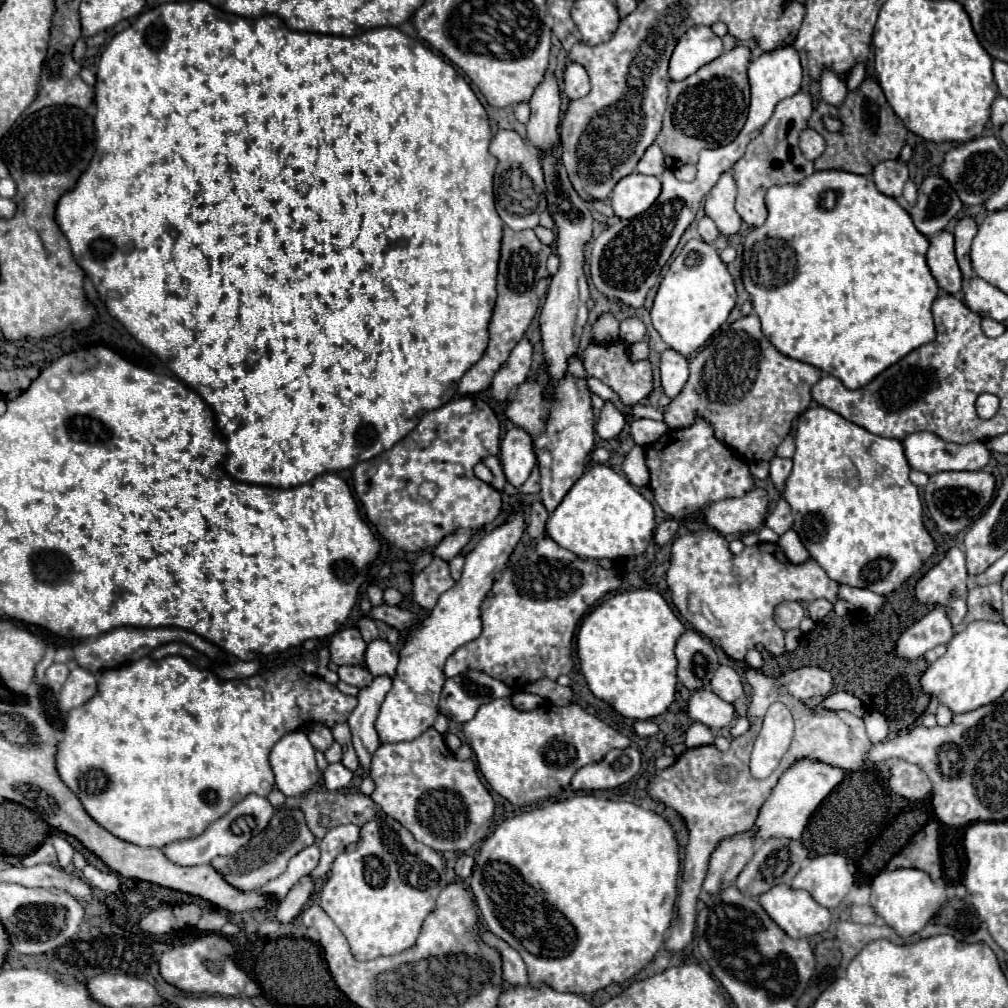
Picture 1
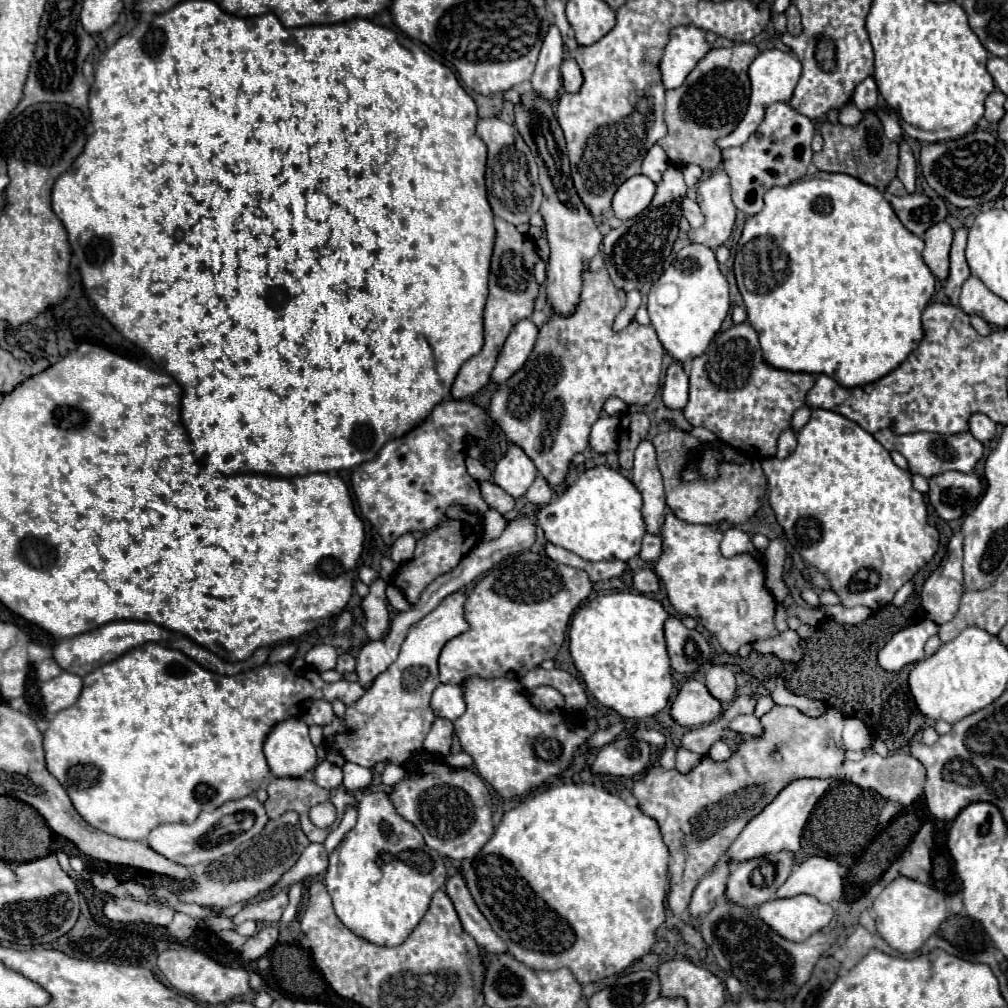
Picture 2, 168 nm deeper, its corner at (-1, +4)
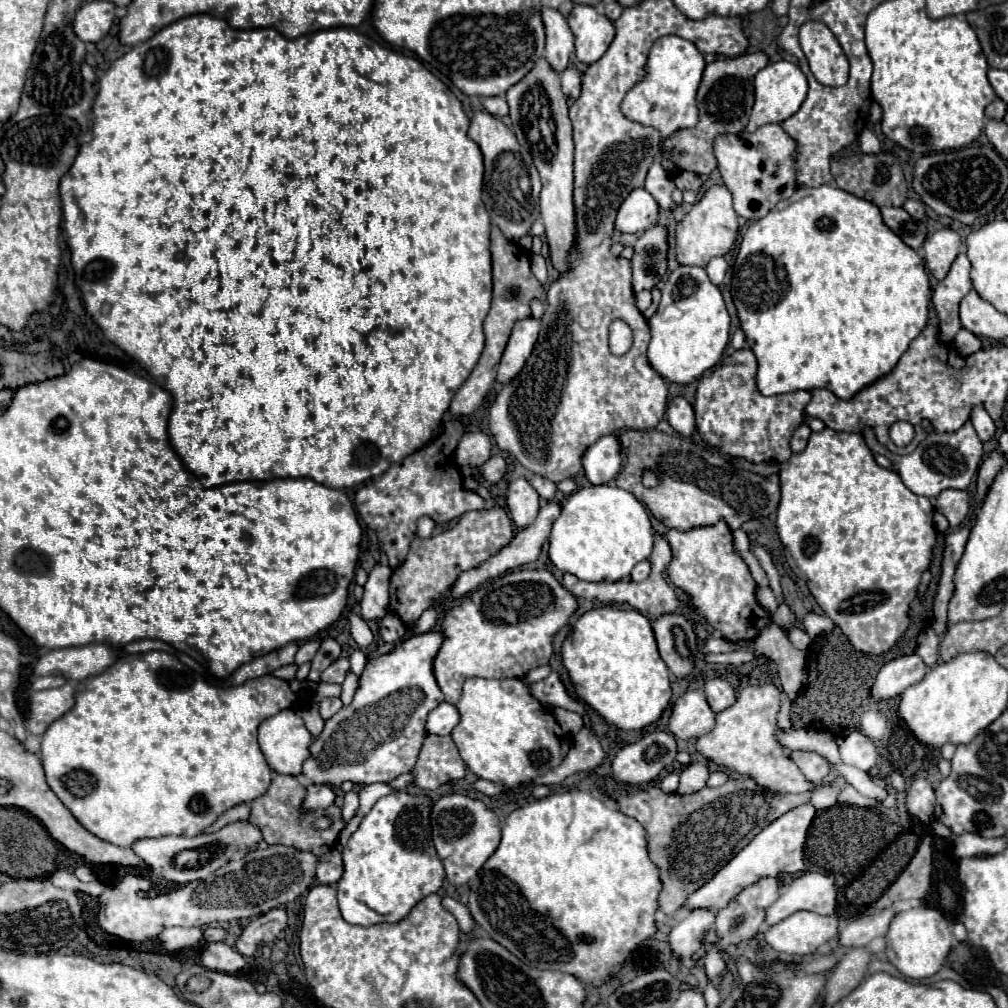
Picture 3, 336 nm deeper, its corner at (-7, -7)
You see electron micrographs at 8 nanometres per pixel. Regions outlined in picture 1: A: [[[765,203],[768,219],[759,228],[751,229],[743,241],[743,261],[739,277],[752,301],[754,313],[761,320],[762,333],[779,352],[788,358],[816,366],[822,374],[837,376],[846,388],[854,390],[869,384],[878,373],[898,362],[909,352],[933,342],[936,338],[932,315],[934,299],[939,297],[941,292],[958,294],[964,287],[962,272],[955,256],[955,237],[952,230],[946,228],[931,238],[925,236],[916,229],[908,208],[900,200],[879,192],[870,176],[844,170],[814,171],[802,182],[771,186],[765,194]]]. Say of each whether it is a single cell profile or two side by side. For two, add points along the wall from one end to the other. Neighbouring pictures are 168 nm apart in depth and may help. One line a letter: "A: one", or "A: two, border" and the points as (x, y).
A: two, border (930, 238), (928, 240), (929, 246), (925, 253), (925, 261), (940, 292)

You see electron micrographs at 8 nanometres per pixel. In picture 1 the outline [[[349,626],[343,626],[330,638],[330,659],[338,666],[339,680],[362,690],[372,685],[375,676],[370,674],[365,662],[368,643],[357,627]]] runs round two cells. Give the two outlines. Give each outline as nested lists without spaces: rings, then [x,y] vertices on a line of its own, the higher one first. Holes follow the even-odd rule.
[[[351,625],[343,626],[330,638],[331,662],[340,666],[358,666],[367,669],[365,662],[368,643],[364,642],[360,630]]]
[[[340,666],[338,667],[337,674],[340,677],[339,680],[343,680],[346,684],[355,686],[359,690],[370,687],[375,678],[368,669],[358,666]]]

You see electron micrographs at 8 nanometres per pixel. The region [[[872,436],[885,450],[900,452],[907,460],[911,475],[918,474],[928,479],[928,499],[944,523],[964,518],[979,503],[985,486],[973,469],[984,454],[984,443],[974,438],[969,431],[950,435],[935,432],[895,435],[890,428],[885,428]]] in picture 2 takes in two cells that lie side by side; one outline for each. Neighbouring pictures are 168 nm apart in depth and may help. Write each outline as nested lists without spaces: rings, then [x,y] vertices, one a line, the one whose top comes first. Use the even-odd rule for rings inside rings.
[[[885,428],[875,432],[872,436],[885,450],[900,452],[907,460],[908,471],[911,475],[918,474],[925,479],[947,471],[963,472],[964,474],[974,473],[975,465],[984,454],[984,443],[974,438],[969,431],[950,435],[942,435],[935,432],[895,435],[890,428]]]
[[[947,471],[928,479],[928,499],[944,523],[964,518],[979,503],[985,486],[974,473]]]

